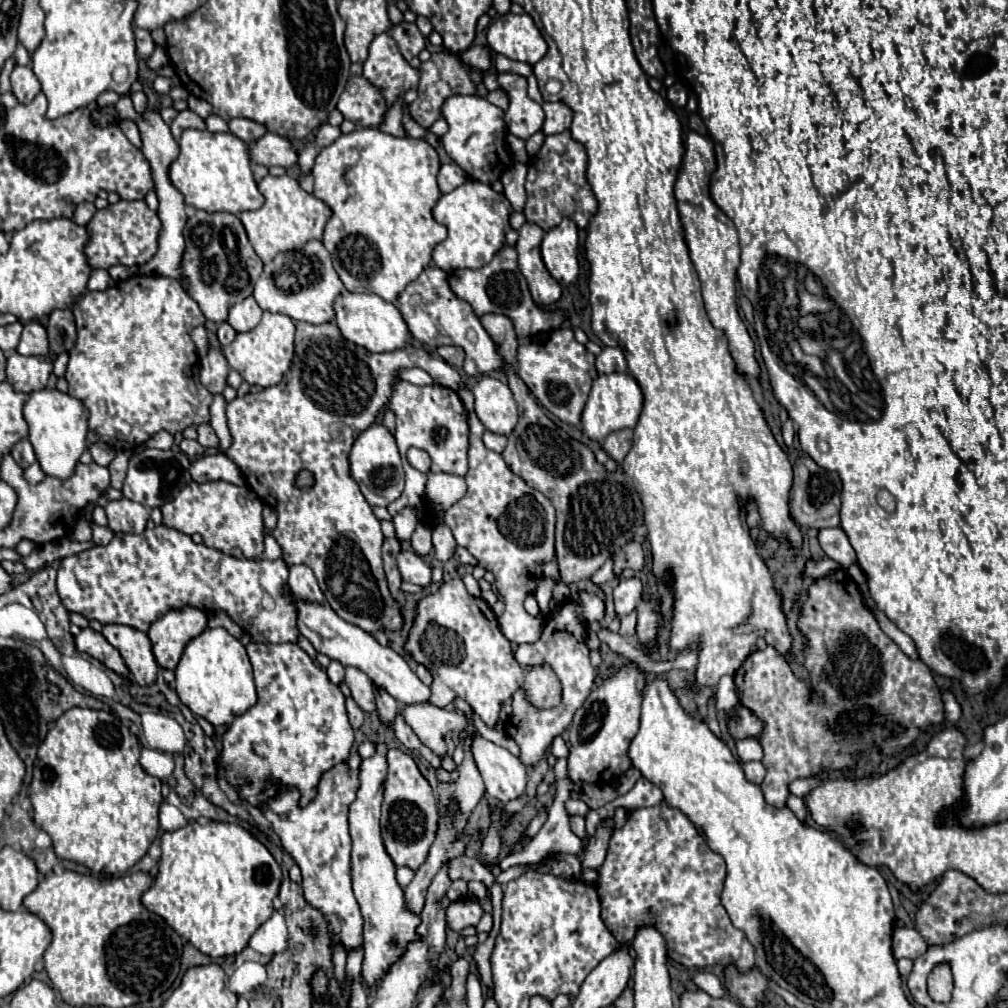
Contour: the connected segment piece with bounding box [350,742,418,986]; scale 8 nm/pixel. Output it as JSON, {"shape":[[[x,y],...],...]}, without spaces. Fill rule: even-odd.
{"shape":[[[376,744],[376,754],[360,762],[360,786],[356,792],[356,800],[350,804],[350,836],[352,836],[352,888],[354,896],[360,904],[364,918],[364,964],[362,978],[368,986],[376,986],[382,980],[382,974],[404,954],[406,944],[416,940],[418,916],[406,910],[404,890],[396,882],[394,862],[386,854],[380,836],[380,804],[386,782],[386,744]]]}

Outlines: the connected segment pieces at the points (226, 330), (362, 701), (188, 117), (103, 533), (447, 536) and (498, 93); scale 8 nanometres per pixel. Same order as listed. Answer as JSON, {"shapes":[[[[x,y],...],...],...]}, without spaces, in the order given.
{"shapes":[[[[222,322],[218,326],[218,340],[220,340],[222,346],[228,346],[234,340],[234,336],[236,336],[236,330],[228,322]]],[[[348,666],[346,668],[346,684],[350,686],[354,702],[364,710],[364,712],[376,712],[376,702],[374,702],[374,690],[372,690],[372,680],[358,668]]],[[[182,110],[182,112],[174,118],[174,122],[172,122],[170,128],[172,128],[172,136],[178,140],[180,134],[182,134],[186,128],[206,130],[206,124],[204,124],[204,120],[202,120],[196,112],[192,112],[192,110]]],[[[90,522],[90,526],[92,526],[92,540],[98,542],[98,544],[102,544],[102,546],[106,546],[106,542],[110,542],[110,538],[114,538],[112,530],[108,530],[104,526],[98,526],[94,522]]],[[[438,524],[432,530],[432,544],[434,544],[434,558],[436,560],[446,562],[446,560],[452,558],[452,552],[456,548],[456,540],[454,540],[454,536],[452,536],[448,526]]],[[[498,88],[498,90],[494,90],[492,92],[488,92],[488,96],[486,96],[490,103],[496,104],[496,106],[500,106],[503,111],[506,111],[506,108],[509,107],[509,99],[504,89]]]]}

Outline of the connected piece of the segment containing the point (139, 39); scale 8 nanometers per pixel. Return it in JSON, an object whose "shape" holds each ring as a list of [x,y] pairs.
{"shape":[[[134,26],[134,32],[136,32],[136,54],[140,56],[140,60],[148,60],[156,48],[152,34],[150,30],[138,28],[138,26]]]}

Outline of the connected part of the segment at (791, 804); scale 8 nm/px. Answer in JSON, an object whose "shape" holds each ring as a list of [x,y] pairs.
{"shape":[[[790,796],[788,798],[788,808],[796,814],[796,818],[806,826],[806,806],[804,806],[804,800],[802,798],[798,798],[798,796]]]}

